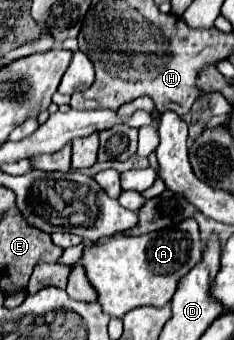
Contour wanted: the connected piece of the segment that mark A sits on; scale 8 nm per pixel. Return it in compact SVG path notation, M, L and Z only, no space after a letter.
M188 218L172 228L130 236L130 238L112 238L106 244L84 248L82 264L86 268L88 280L98 292L98 302L102 310L110 316L122 318L126 312L138 306L166 306L184 274L188 274L202 254L202 242L198 224L194 218Z

